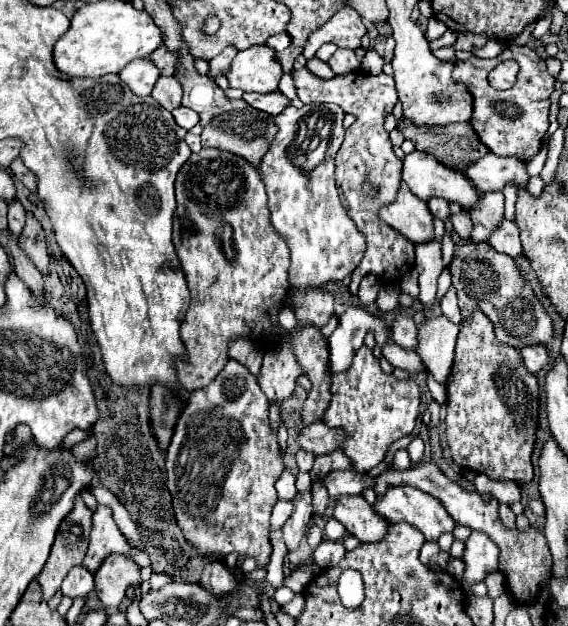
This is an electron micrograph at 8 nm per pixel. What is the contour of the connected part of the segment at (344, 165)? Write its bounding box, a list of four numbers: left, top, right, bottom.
[293,69,415,295]

